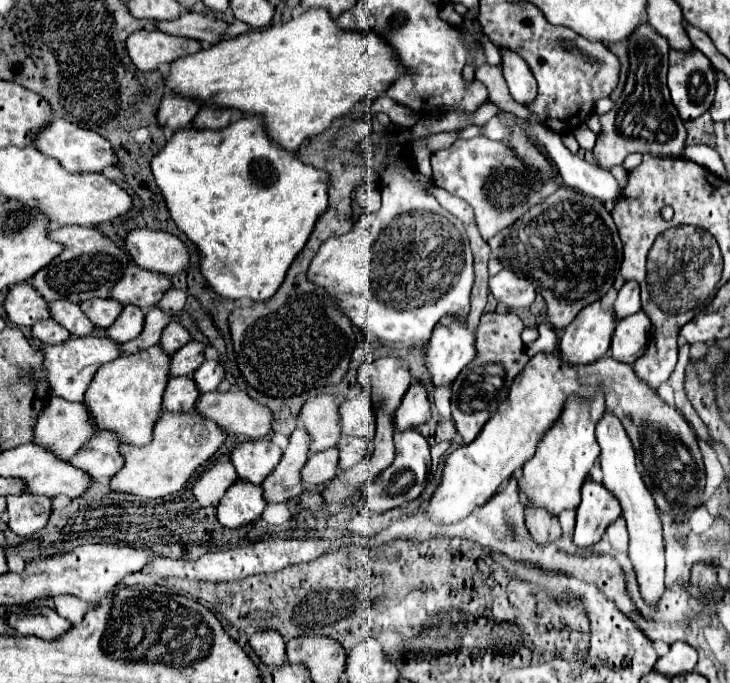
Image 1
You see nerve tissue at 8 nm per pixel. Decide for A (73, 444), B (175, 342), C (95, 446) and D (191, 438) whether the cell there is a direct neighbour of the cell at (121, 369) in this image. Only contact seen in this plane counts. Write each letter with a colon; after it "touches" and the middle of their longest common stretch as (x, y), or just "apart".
A: touches (88, 416)
B: touches (163, 351)
C: touches (112, 434)
D: touches (149, 440)

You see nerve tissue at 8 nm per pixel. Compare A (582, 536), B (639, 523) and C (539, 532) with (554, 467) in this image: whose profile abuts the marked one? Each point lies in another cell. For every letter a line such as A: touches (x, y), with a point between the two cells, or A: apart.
A: touches (580, 493)
B: touches (596, 437)
C: touches (542, 509)

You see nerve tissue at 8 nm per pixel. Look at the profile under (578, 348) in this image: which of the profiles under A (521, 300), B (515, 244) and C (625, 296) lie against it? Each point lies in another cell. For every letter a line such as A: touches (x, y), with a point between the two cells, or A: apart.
A: apart
B: touches (578, 314)
C: touches (613, 315)

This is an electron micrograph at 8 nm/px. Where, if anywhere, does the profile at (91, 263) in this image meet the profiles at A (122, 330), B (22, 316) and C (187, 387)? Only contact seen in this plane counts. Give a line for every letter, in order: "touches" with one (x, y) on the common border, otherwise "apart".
A: apart
B: touches (38, 292)
C: apart

